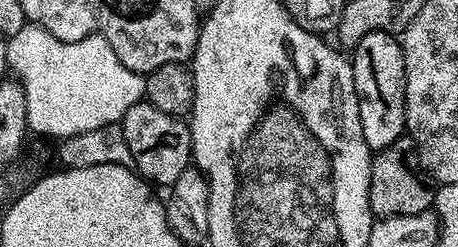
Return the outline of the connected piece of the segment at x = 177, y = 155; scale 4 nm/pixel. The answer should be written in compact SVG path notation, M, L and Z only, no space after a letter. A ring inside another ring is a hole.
M142 100L119 123L127 147L131 147L132 168L154 186L171 187L185 169L190 168L193 156L193 136L188 124L180 117L172 117L150 101Z

